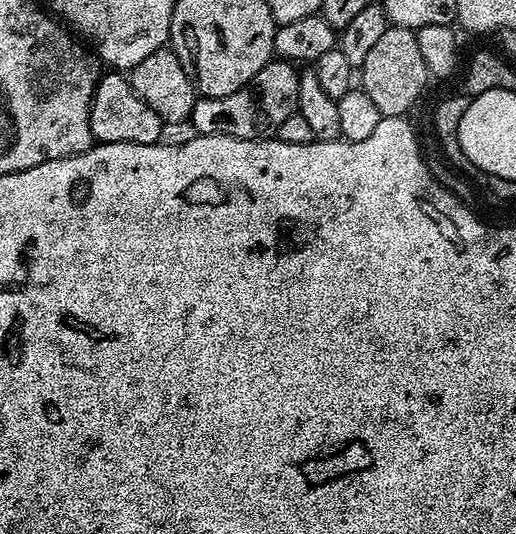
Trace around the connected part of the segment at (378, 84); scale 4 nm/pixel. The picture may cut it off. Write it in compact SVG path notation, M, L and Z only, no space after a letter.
M390 25L386 34L373 46L366 55L366 61L360 67L362 73L361 88L364 88L370 99L378 106L383 117L405 116L408 109L417 101L430 74L419 50L417 37L413 30Z

